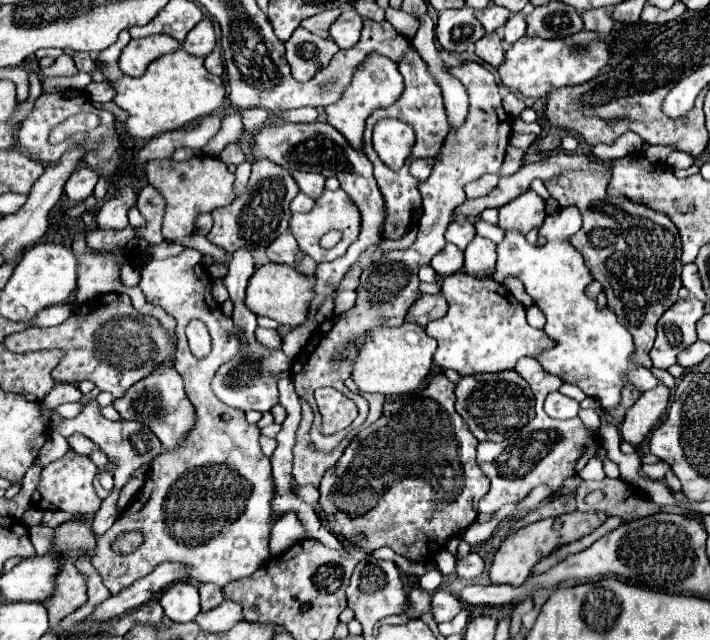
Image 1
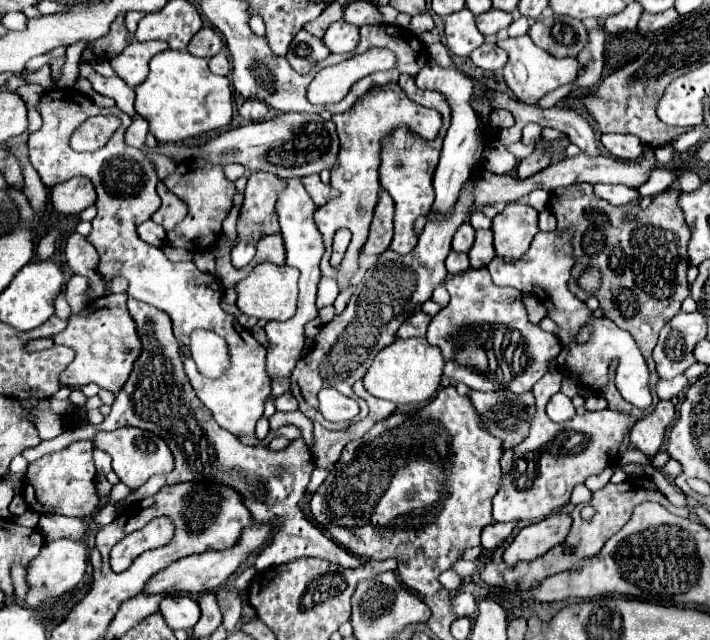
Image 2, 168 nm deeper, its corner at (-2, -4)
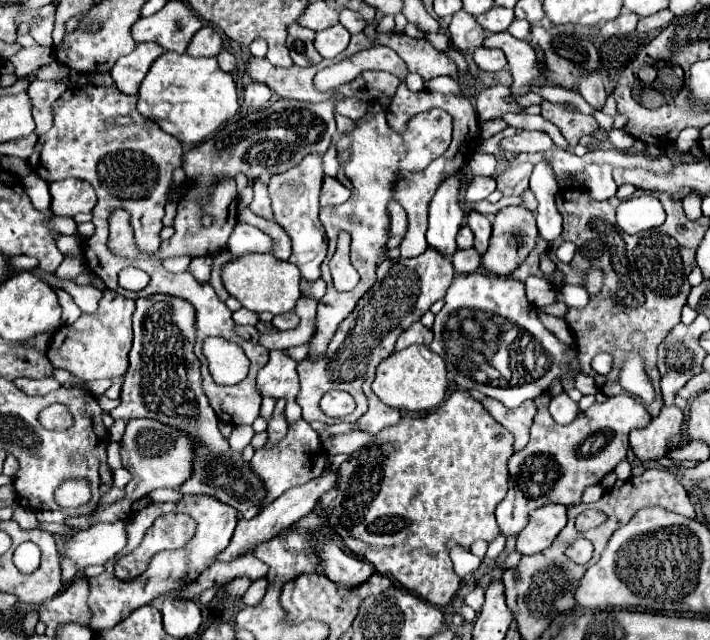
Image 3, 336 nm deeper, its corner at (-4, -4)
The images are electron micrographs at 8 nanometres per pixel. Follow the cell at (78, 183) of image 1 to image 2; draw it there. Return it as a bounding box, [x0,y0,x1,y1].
[50,177,96,215]

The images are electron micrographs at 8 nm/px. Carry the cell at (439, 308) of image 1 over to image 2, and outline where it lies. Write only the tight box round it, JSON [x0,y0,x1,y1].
[396,311,430,339]

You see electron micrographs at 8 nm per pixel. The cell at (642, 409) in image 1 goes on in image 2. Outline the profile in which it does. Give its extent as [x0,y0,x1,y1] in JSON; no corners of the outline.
[630,401,674,457]

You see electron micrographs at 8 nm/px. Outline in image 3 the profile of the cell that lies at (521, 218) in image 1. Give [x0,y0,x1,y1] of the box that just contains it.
[482,205,538,277]

